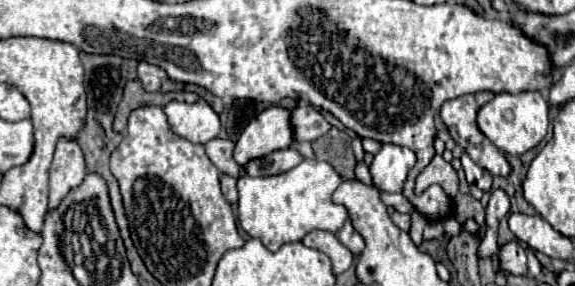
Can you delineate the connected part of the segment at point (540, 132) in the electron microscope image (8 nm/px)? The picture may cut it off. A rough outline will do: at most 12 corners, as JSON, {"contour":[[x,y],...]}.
{"contour":[[537,90],[497,94],[479,130],[519,156],[547,134],[547,102]]}

